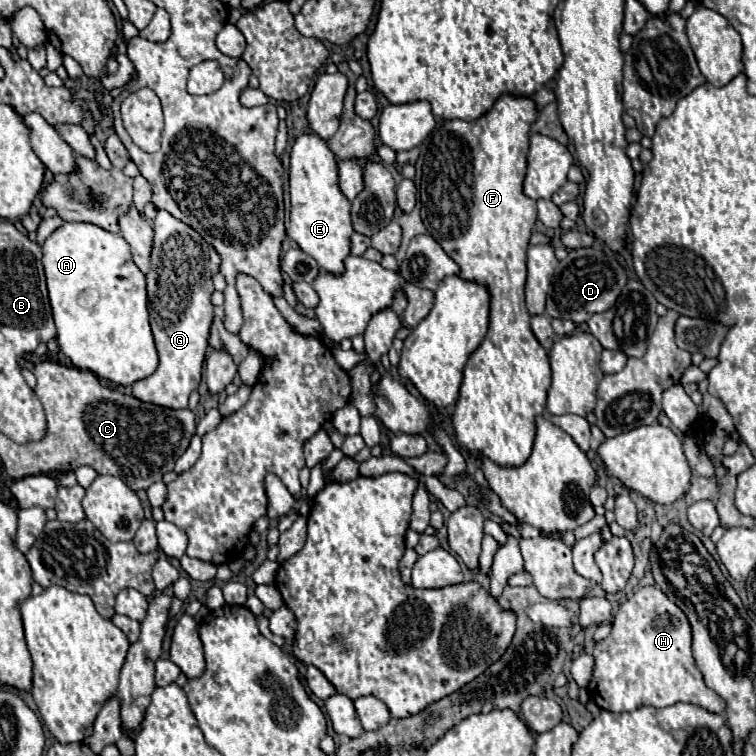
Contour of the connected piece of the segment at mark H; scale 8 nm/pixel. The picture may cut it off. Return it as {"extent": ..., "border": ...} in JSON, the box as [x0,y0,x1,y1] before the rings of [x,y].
{"extent":[588,587,722,713],"border":[[[642,587],[620,605],[610,635],[596,643],[596,665],[588,693],[600,709],[612,713],[634,711],[642,705],[668,707],[680,701],[722,713],[722,699],[704,685],[690,645],[692,635],[686,615],[658,587]]]}

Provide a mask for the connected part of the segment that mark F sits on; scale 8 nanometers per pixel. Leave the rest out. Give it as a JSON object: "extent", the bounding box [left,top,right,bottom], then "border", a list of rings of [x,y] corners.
{"extent":[420,95,550,467],"border":[[[502,95],[492,111],[476,121],[446,121],[432,133],[420,185],[422,221],[428,233],[434,235],[434,239],[446,247],[450,259],[460,265],[460,279],[476,281],[490,293],[488,333],[464,367],[464,381],[452,415],[456,439],[464,449],[476,451],[506,467],[518,467],[528,459],[536,431],[534,417],[544,413],[550,387],[548,355],[530,329],[530,313],[524,303],[526,249],[536,223],[536,201],[522,193],[522,183],[526,175],[528,135],[534,119],[536,103],[532,99]]]}

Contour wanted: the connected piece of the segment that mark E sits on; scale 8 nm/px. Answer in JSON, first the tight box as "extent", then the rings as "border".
{"extent":[288,133,370,273],"border":[[[302,133],[296,137],[290,151],[290,231],[288,237],[294,239],[304,253],[316,259],[318,267],[330,273],[344,271],[344,257],[348,253],[362,255],[370,247],[370,237],[358,235],[350,223],[350,201],[342,195],[338,187],[338,163],[328,143],[316,133]]]}

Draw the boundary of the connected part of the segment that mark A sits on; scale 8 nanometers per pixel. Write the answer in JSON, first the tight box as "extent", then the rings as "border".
{"extent":[42,221,158,385],"border":[[[66,221],[42,243],[42,253],[42,265],[56,323],[56,339],[74,367],[92,371],[96,377],[102,377],[116,385],[132,385],[140,379],[150,377],[158,367],[158,355],[148,323],[146,281],[144,273],[134,265],[130,257],[126,239],[90,223]]]}

